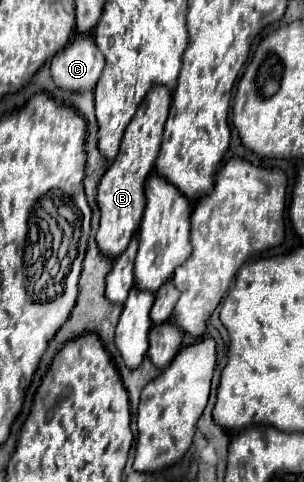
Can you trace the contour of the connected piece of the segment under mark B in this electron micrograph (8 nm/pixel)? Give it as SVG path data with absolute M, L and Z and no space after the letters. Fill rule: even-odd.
M154 87L150 95L146 95L144 103L140 103L134 119L126 127L120 151L116 161L104 173L104 179L98 187L98 207L100 207L100 229L96 235L98 249L106 257L118 257L126 251L132 235L138 231L146 197L144 197L144 183L152 173L152 163L160 151L164 123L170 109L170 93L166 87Z

